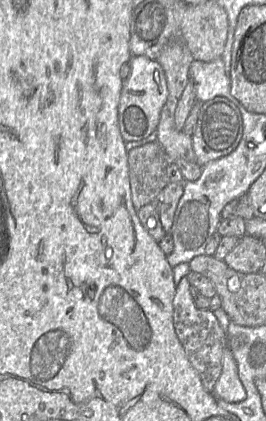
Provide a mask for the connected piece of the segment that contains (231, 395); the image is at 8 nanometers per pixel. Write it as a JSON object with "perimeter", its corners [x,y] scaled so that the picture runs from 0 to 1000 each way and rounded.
{"perimeter":[[[861,824],[842,829],[835,884],[793,936],[865,957],[906,955],[925,943],[917,917],[895,893],[887,857]]]}

